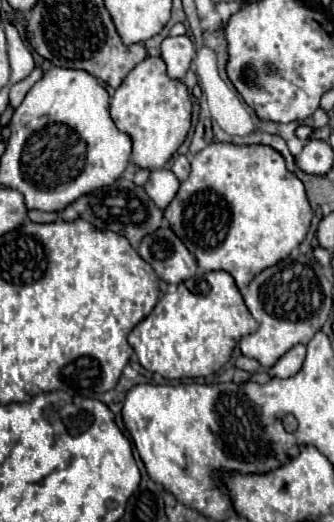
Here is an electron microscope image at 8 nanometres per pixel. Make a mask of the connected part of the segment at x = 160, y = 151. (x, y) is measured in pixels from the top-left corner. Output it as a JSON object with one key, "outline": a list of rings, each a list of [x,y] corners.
{"outline":[[[146,58],[116,88],[110,100],[110,114],[116,128],[132,138],[130,160],[134,166],[158,170],[164,168],[164,164],[184,142],[190,130],[192,102],[186,84],[166,74],[162,58]]]}

